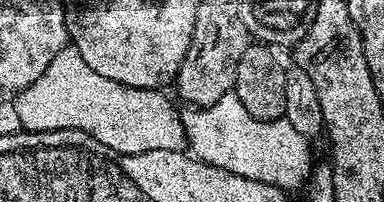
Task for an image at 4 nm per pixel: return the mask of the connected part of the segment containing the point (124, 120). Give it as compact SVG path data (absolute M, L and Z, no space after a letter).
M71 44L51 60L47 72L40 80L41 90L41 123L43 130L82 130L87 132L99 144L111 148L120 154L142 154L143 152L175 152L188 147L189 138L185 135L185 126L181 123L181 114L173 107L174 99L168 98L161 90L140 90L119 84L115 80L107 80L99 76L79 56L79 52Z

